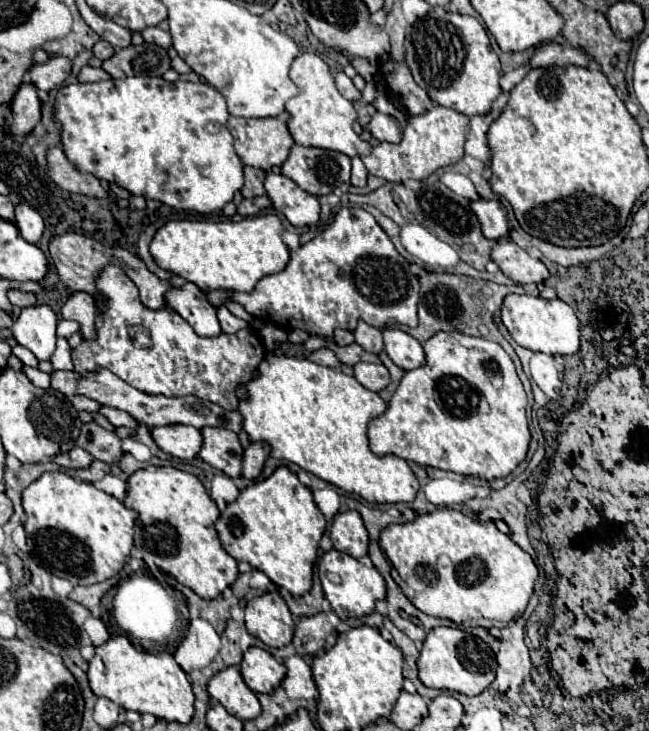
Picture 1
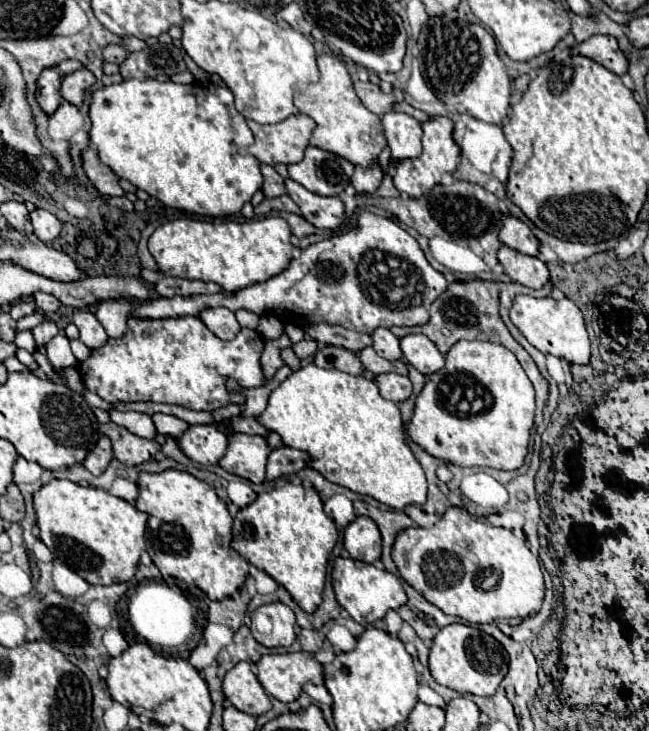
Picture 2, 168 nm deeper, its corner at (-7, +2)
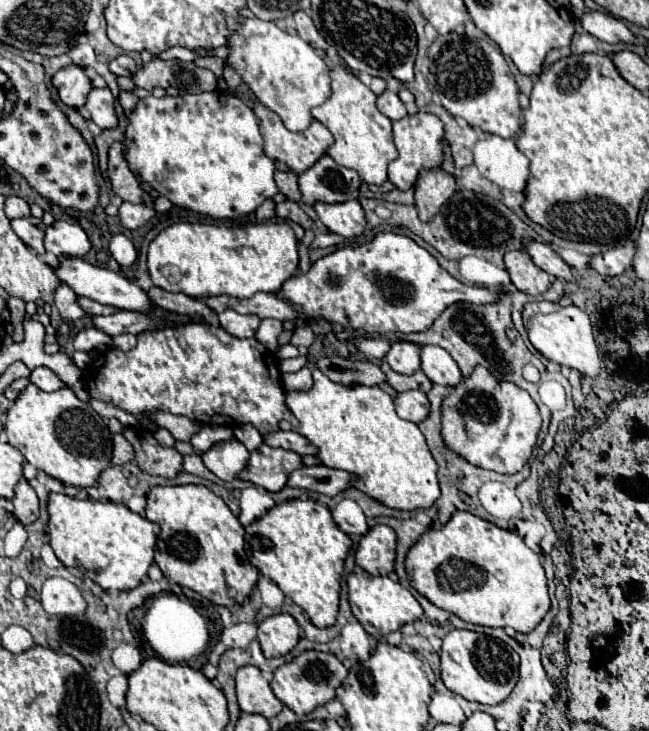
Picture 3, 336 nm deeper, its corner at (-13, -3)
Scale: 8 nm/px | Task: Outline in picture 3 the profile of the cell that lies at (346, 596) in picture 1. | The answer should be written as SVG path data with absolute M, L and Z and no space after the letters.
M355 571L347 577L347 587L349 587L351 613L363 625L363 629L375 639L385 639L387 633L397 631L401 625L413 623L423 615L423 609L417 603L417 599L405 587L401 587L397 581L389 577L381 577L381 575L375 577L365 571Z

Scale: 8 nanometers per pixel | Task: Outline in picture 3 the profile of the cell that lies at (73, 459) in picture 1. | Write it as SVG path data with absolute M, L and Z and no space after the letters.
M113 435L113 455L111 455L111 465L121 465L133 461L135 453L129 445L129 441L123 435Z

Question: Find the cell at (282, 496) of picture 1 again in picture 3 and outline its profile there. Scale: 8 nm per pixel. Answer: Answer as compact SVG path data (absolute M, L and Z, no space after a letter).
M291 499L275 505L245 527L249 563L293 599L315 627L331 627L339 609L341 571L351 539L335 525L331 511L313 499Z

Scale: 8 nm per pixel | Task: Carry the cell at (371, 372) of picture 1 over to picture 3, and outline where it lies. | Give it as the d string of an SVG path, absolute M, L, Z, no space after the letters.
M401 391L395 397L395 407L397 407L397 415L403 419L409 419L413 423L423 421L423 417L427 417L429 413L429 401L425 397L423 391Z

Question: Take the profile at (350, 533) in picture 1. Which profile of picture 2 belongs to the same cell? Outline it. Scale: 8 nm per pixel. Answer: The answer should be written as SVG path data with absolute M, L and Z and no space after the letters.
M359 516L345 528L345 550L353 560L367 564L381 558L381 534L369 516Z

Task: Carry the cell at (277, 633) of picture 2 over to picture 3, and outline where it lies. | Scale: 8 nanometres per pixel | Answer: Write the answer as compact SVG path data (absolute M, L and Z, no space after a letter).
M279 613L259 623L257 639L265 657L281 657L297 645L299 625L289 613Z

